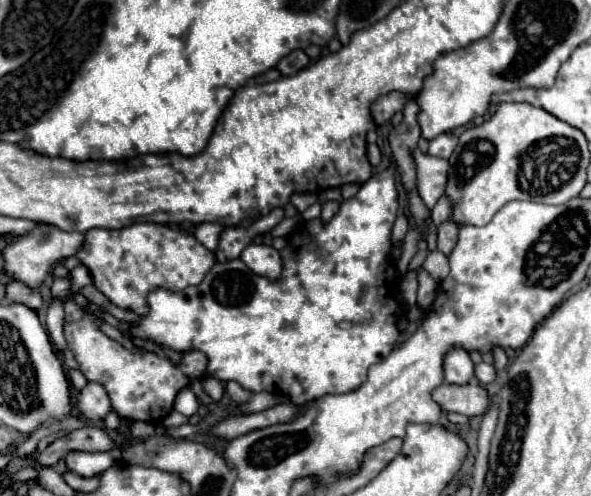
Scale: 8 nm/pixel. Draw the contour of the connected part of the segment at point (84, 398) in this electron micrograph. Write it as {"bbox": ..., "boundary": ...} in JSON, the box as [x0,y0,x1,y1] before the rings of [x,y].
{"bbox":[78,382,112,420],"boundary":[[[88,382],[78,396],[78,408],[88,420],[104,420],[104,416],[112,410],[108,392],[98,382]]]}

